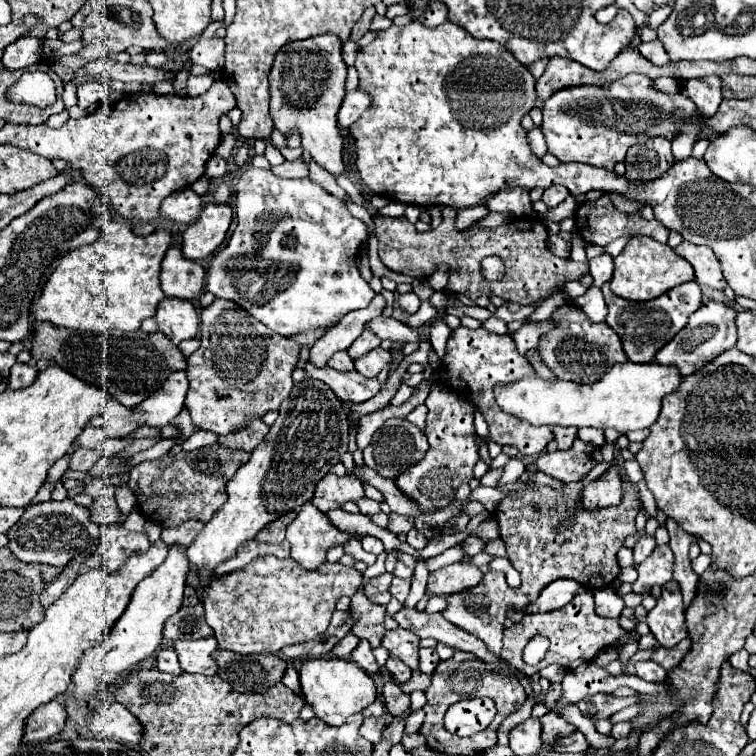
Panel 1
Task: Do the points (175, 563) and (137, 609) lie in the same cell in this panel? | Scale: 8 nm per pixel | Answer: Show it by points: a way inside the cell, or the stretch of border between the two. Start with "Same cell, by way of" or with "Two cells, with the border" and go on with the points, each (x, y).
Same cell, by way of (158, 587)

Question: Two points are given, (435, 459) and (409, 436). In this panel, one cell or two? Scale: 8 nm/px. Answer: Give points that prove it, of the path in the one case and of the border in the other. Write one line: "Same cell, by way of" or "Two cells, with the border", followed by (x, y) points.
Two cells, with the border (395, 480), (403, 471), (411, 469), (413, 465), (419, 463), (427, 454), (430, 445), (424, 431)

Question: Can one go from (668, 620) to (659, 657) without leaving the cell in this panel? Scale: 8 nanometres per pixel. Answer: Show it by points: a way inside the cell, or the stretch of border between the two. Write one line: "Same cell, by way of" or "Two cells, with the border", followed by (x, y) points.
Two cells, with the border (658, 646), (664, 647), (665, 649), (672, 649), (673, 647), (675, 647), (675, 645), (678, 645), (682, 640), (688, 638)

